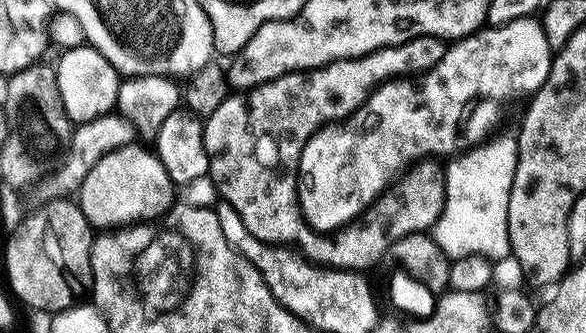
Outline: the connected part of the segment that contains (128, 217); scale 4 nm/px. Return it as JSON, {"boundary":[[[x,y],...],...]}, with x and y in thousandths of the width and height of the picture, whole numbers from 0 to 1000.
{"boundary":[[[227,429],[188,453],[188,465],[174,465],[174,477],[167,477],[160,502],[154,502],[154,526],[140,538],[133,571],[133,613],[140,646],[147,646],[147,658],[157,673],[159,691],[183,694],[278,652],[294,625],[297,613],[294,589],[299,580],[304,580],[302,559],[295,556],[283,502],[265,456],[258,444],[244,447],[239,429]]]}

